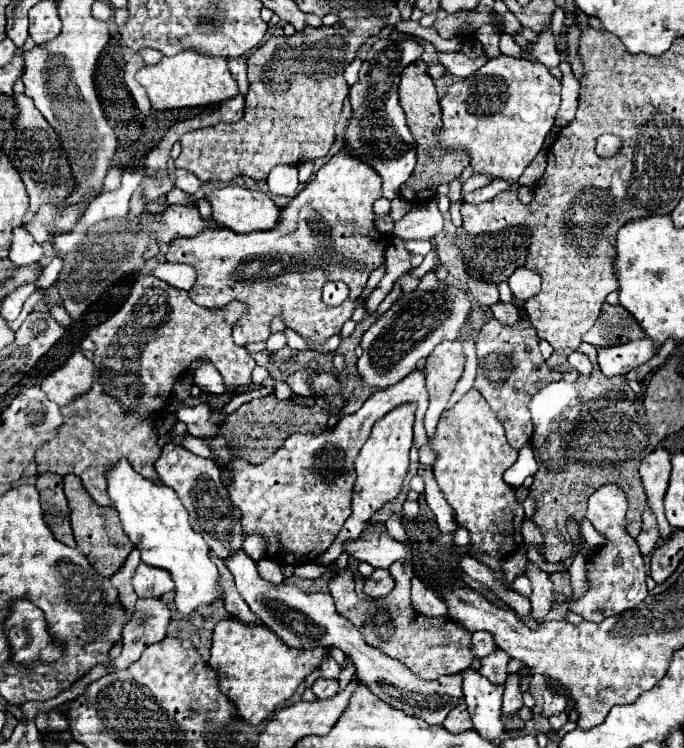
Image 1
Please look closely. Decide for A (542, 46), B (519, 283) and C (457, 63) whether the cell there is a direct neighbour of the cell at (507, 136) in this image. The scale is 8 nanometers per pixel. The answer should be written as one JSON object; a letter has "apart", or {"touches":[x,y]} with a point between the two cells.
{"A":{"touches":[535,61]},"B":"apart","C":{"touches":[474,71]}}

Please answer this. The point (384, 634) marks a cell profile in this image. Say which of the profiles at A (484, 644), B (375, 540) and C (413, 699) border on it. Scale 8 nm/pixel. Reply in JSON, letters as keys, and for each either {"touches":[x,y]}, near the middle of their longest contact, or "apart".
{"A":{"touches":[470,646]},"B":{"touches":[396,561]},"C":{"touches":[380,649]}}

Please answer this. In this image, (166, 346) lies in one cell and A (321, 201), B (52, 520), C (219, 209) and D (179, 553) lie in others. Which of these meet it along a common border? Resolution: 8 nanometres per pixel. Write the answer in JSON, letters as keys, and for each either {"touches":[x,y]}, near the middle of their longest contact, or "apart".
{"A":{"touches":[222,307]},"B":{"touches":[52,472]},"C":"apart","D":{"touches":[131,467]}}

